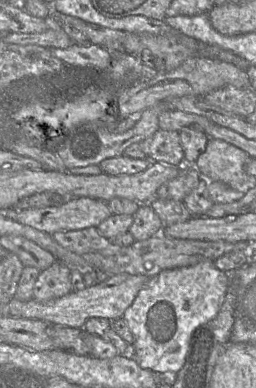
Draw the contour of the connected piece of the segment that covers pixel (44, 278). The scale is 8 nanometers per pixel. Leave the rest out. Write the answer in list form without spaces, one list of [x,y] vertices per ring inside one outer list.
[[[59,261],[40,271],[33,287],[33,298],[37,301],[48,301],[70,293],[70,271],[67,265]]]

